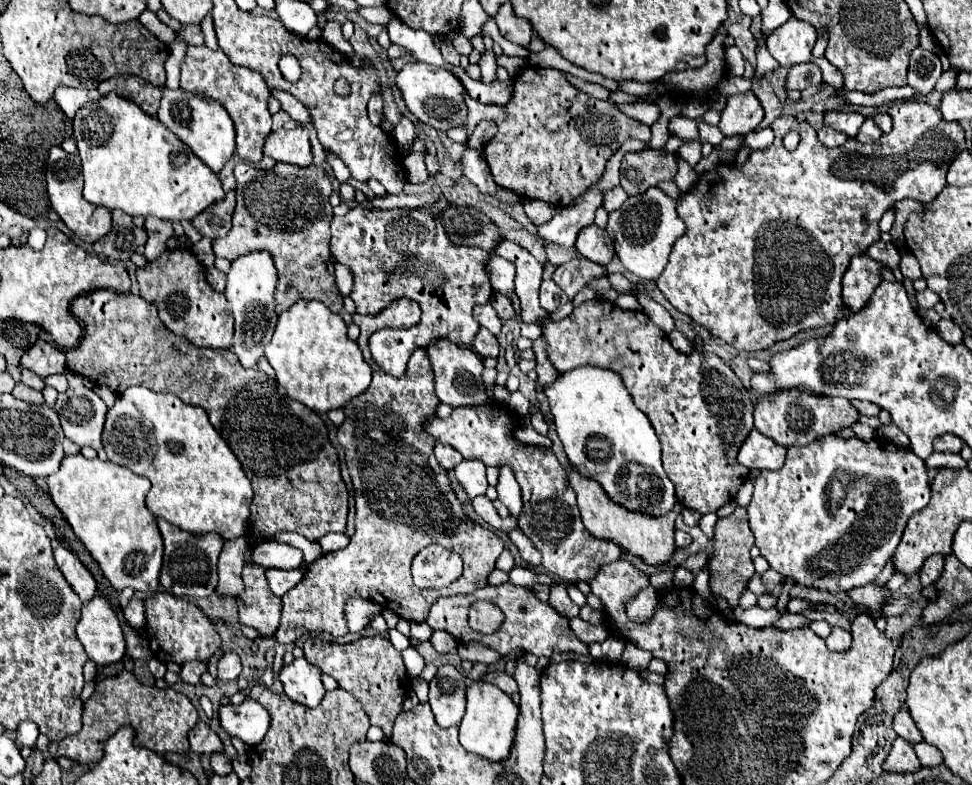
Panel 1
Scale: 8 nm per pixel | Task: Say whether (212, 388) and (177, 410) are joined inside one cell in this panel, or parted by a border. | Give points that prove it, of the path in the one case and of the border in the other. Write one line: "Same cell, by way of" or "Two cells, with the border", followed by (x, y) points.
Two cells, with the border (146, 387), (152, 391), (177, 395), (184, 403), (205, 409), (210, 423), (218, 432)

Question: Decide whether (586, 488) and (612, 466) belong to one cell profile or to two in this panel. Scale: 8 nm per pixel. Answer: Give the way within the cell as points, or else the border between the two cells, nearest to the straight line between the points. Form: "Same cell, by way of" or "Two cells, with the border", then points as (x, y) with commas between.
Two cells, with the border (572, 466), (577, 469), (577, 472), (583, 473), (584, 477), (597, 481), (597, 484), (600, 484), (601, 488), (608, 494), (608, 497), (615, 501)

